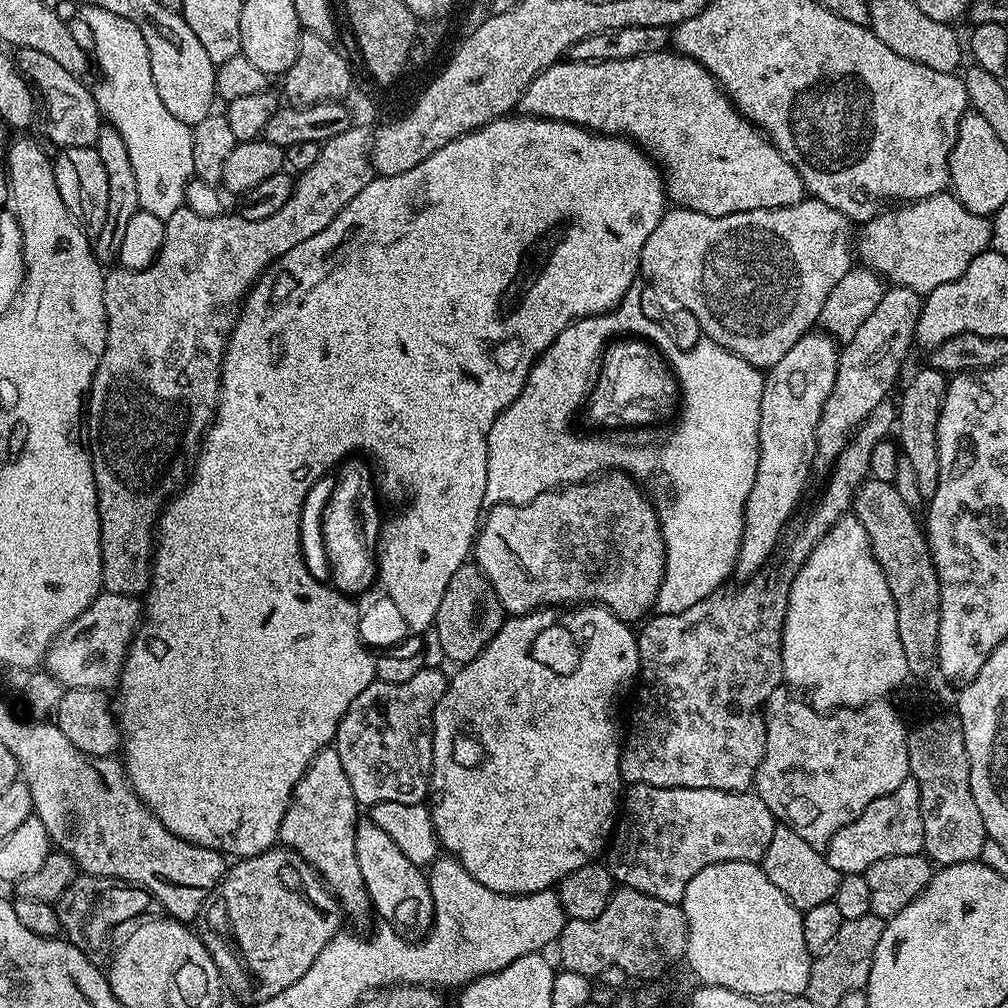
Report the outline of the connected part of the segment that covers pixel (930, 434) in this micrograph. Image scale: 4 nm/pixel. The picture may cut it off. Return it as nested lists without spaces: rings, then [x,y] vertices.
[[[924,366],[921,372],[912,376],[912,381],[898,396],[896,428],[898,429],[898,447],[903,459],[914,466],[918,473],[918,486],[925,502],[934,498],[934,490],[938,490],[938,418],[940,408],[944,405],[944,392],[948,388],[949,377],[931,366]]]

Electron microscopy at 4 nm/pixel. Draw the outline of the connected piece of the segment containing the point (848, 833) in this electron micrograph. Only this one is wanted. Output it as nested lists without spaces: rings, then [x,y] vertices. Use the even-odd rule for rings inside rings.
[[[909,778],[885,796],[874,798],[850,826],[842,826],[834,838],[830,838],[826,855],[830,866],[846,876],[858,876],[874,862],[882,858],[895,856],[918,856],[924,852],[924,827],[922,826],[922,810],[920,809],[920,791],[918,782]]]

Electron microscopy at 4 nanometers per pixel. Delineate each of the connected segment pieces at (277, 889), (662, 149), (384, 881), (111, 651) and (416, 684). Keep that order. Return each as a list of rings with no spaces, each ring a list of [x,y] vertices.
[[[287,846],[267,848],[257,856],[246,856],[227,869],[223,880],[207,893],[204,921],[198,927],[200,941],[218,966],[223,987],[240,1000],[258,1006],[274,994],[282,994],[286,986],[294,986],[322,954],[322,949],[341,931],[342,909],[319,874],[299,854]]]
[[[657,50],[647,52],[644,56],[634,58],[622,58],[621,60],[603,60],[597,64],[585,64],[583,62],[557,62],[545,68],[544,71],[530,82],[530,86],[524,92],[524,97],[520,99],[519,107],[529,116],[541,116],[547,120],[565,120],[571,124],[576,124],[579,128],[587,128],[590,132],[603,132],[606,136],[622,136],[633,141],[637,146],[644,149],[653,161],[662,169],[666,196],[673,205],[689,208],[702,214],[711,216],[725,216],[735,212],[745,212],[746,210],[762,210],[763,208],[789,208],[794,206],[799,200],[805,199],[806,189],[798,170],[790,166],[790,162],[772,144],[772,141],[756,127],[750,123],[735,106],[732,99],[724,93],[719,82],[702,67],[698,62],[694,62],[689,56],[685,56],[675,50]]]
[[[371,818],[361,819],[356,825],[356,853],[358,854],[358,866],[362,870],[364,885],[368,891],[368,897],[372,899],[375,915],[380,915],[379,919],[389,924],[399,936],[405,938],[427,936],[432,931],[434,902],[425,869],[421,865],[410,862],[410,858],[406,858],[406,854],[398,850],[395,842],[379,826],[376,826]]]
[[[101,591],[100,595],[70,622],[56,636],[56,640],[48,647],[48,654],[44,657],[43,667],[58,682],[63,684],[65,689],[69,688],[102,688],[111,689],[119,681],[120,671],[124,665],[124,659],[128,657],[128,647],[132,644],[132,637],[136,635],[142,619],[142,604],[137,597],[126,594],[114,594],[113,592]]]
[[[425,666],[406,682],[373,680],[346,710],[336,728],[334,747],[350,778],[357,805],[378,802],[423,804],[432,777],[432,715],[448,688],[449,677]]]

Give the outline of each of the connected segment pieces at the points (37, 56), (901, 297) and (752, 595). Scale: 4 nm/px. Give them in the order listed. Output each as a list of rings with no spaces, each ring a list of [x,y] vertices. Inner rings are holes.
[[[17,48],[14,52],[14,63],[20,69],[25,80],[29,81],[44,99],[44,108],[48,111],[48,121],[44,124],[44,132],[56,143],[57,149],[73,148],[74,146],[93,147],[102,127],[100,107],[91,87],[83,84],[77,73],[65,70],[54,58],[41,54],[39,50]]]
[[[901,284],[885,287],[882,302],[874,309],[874,314],[858,326],[858,334],[840,348],[838,374],[834,378],[834,388],[826,406],[822,408],[822,418],[818,418],[816,431],[816,456],[812,467],[817,473],[827,473],[848,445],[848,438],[878,406],[878,402],[889,399],[892,387],[900,376],[900,367],[908,356],[908,347],[913,347],[916,327],[920,317],[921,293]]]
[[[761,570],[755,576],[747,577],[737,588],[721,587],[708,595],[702,602],[694,602],[694,606],[690,606],[690,610],[682,610],[678,614],[652,614],[643,621],[644,629],[639,629],[636,641],[638,642],[638,654],[640,655],[640,675],[639,683],[644,683],[640,689],[637,687],[636,701],[632,704],[632,713],[628,716],[628,728],[626,724],[626,735],[622,740],[620,750],[620,779],[625,785],[633,784],[649,784],[650,786],[662,786],[663,788],[718,788],[727,792],[746,792],[749,791],[756,783],[756,771],[764,757],[764,747],[766,746],[766,726],[764,725],[764,704],[770,698],[770,694],[774,694],[776,688],[781,687],[784,680],[784,667],[782,666],[782,634],[784,633],[784,619],[786,618],[786,610],[788,609],[788,588],[789,581],[783,580],[780,576],[767,576],[767,571]]]

